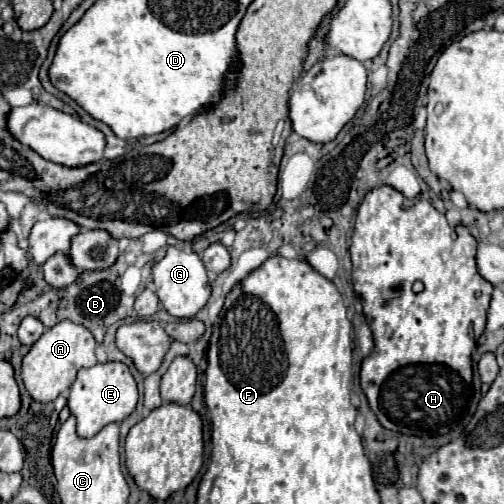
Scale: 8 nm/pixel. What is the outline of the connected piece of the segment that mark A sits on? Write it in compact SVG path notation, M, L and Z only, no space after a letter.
M58 322L56 326L48 328L36 344L28 350L28 354L22 358L20 366L20 378L26 388L26 392L36 402L54 402L64 390L68 390L76 378L76 372L86 366L96 364L96 340L94 336L80 324L74 322Z

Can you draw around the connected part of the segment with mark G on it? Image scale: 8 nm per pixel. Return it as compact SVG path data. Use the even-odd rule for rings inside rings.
M168 246L162 260L152 266L152 282L156 286L156 296L164 310L176 318L192 318L210 298L210 282L206 268L198 254L188 250L178 250L176 246Z

